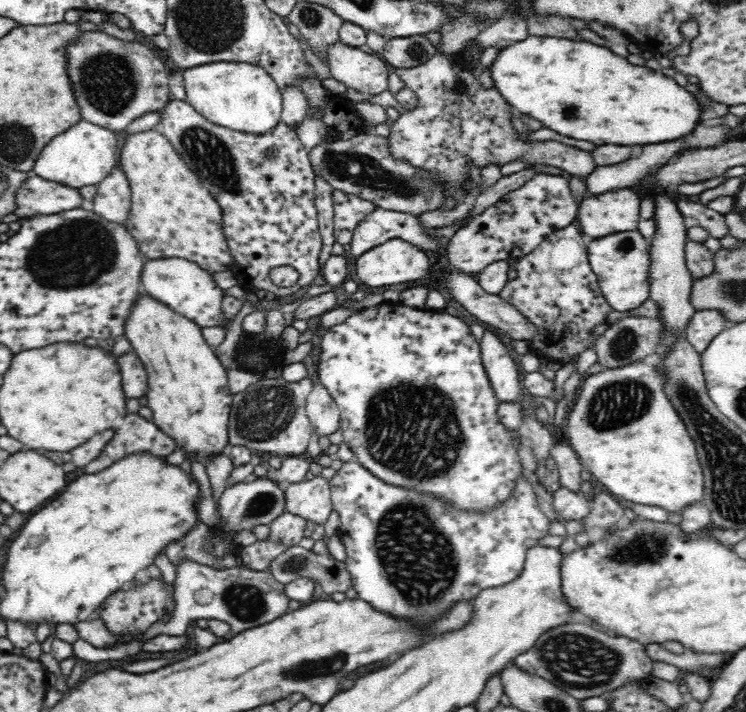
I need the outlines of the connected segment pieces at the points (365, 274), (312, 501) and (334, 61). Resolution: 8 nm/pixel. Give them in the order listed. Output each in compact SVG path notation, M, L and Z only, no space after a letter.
M396 238L358 256L356 266L356 274L361 282L380 288L380 286L404 284L404 282L414 282L424 278L430 268L430 258L422 249Z
M322 476L309 482L292 483L285 495L286 512L301 517L311 527L324 527L333 512L331 487Z
M340 42L330 48L327 64L334 78L347 87L373 95L387 90L390 68L377 54Z

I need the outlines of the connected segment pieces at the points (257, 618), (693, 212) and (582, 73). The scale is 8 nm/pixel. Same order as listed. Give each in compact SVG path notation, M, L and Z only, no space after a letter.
M182 560L182 564L176 567L173 586L173 611L169 621L156 621L150 633L144 633L144 639L157 634L183 636L188 624L199 618L216 618L227 622L231 639L249 628L264 626L292 612L292 599L287 596L286 585L276 581L267 570L256 571L243 567L222 569Z
M680 197L677 199L677 202L682 214L685 217L690 216L690 218L696 218L699 225L712 238L717 238L720 241L726 238L726 236L730 236L730 227L724 221L723 214L710 209L706 205L702 205L700 202L690 203L686 198Z
M529 36L522 42L509 42L503 46L508 48L500 48L490 67L493 88L521 116L530 116L538 120L542 127L562 136L586 140L596 146L644 146L683 137L703 117L691 94L674 79L670 80L660 72L652 72L648 68L632 66L628 60L616 56L610 49L606 50L602 46L590 42L570 42L566 38L552 36Z

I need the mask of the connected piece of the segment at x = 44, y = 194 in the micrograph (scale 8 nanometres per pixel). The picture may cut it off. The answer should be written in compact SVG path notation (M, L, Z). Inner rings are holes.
M33 175L22 184L16 194L16 213L27 219L35 214L58 214L74 209L84 208L84 196L79 188L72 188L57 182L44 180Z

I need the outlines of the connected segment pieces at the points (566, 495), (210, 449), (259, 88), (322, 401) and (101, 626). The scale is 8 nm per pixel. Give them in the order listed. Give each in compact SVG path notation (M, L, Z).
M563 487L551 495L552 511L556 514L557 523L564 525L572 520L581 520L591 512L592 495L578 495Z
M148 293L138 295L133 300L123 327L123 335L129 340L148 375L146 398L148 407L154 414L154 423L174 437L179 448L186 448L186 457L192 452L197 454L195 463L203 462L206 456L227 451L228 421L233 394L227 383L227 371L214 355L214 349L204 341L202 329L194 321L167 307Z
M214 61L185 69L185 101L214 124L238 131L263 133L276 126L283 112L278 83L266 69L242 61Z
M322 383L314 384L306 397L305 409L312 428L319 436L328 436L339 429L338 405Z
M94 616L88 620L81 620L73 624L80 640L88 642L94 648L112 648L112 646L122 646L127 640L124 631L114 633L102 617Z

